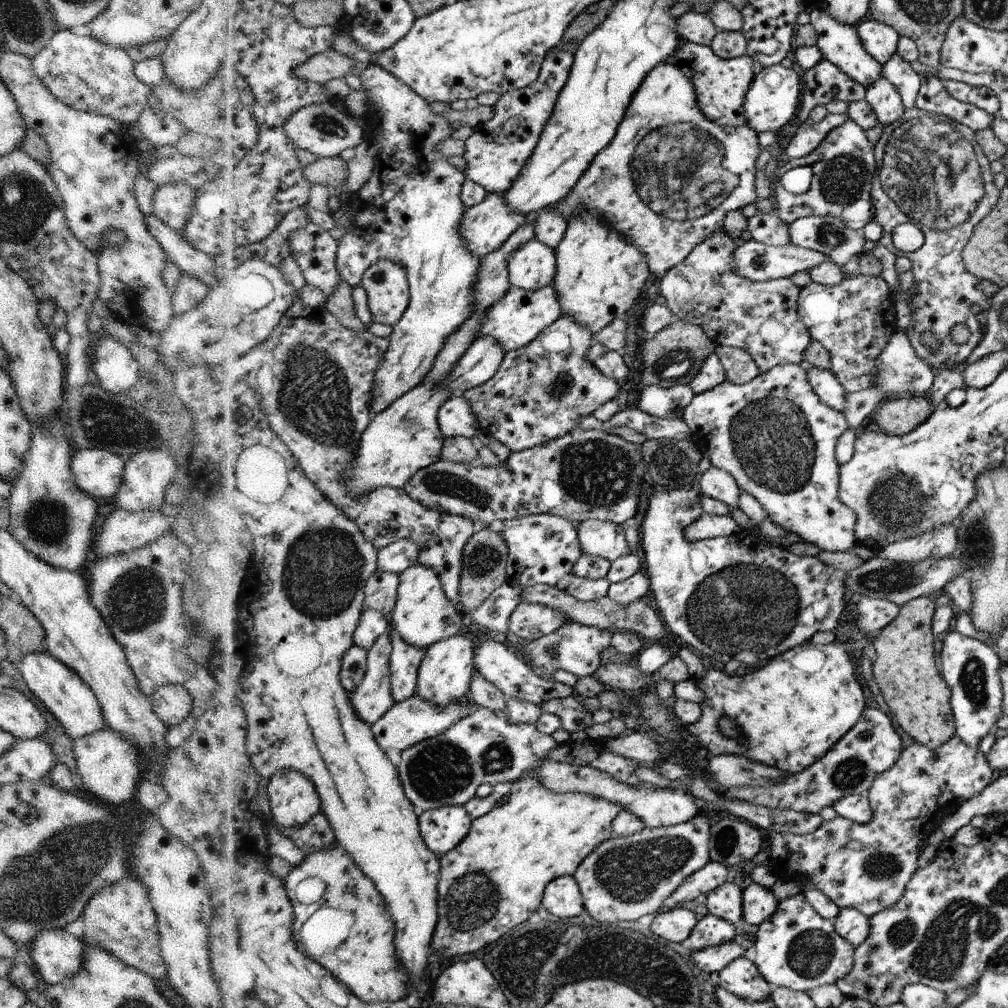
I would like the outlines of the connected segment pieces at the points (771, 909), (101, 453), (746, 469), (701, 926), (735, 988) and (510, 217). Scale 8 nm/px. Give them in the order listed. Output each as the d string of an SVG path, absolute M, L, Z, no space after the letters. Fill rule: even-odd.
M751 883L743 890L742 922L759 926L775 914L779 908L779 901L771 888Z
M106 449L78 450L71 458L71 471L80 490L95 499L108 498L122 484L125 460Z
M805 364L793 365L775 365L768 372L759 373L757 377L754 377L750 382L737 385L731 383L728 380L721 382L717 387L712 390L704 391L695 395L690 401L690 404L686 406L682 419L690 427L692 431L691 438L694 439L694 443L702 450L703 454L706 454L711 460L711 464L719 469L727 470L738 483L740 490L746 491L748 494L754 496L754 498L762 505L762 508L766 511L767 518L775 525L778 525L786 533L792 533L793 535L801 538L802 542L810 542L814 546L818 546L820 550L828 550L830 552L851 552L853 548L858 544L858 538L855 536L856 522L858 522L858 514L856 514L851 508L839 499L838 496L838 462L834 458L834 446L836 446L836 440L840 438L840 434L848 428L844 415L840 410L832 408L831 405L827 405L820 400L819 395L815 392L812 384L808 380L808 372L804 370Z
M708 913L696 923L688 937L692 950L699 951L706 947L718 946L734 938L734 926L731 921Z
M749 954L739 956L719 972L719 986L747 1001L763 1001L771 996L775 986L759 971Z
M492 193L477 205L467 210L466 219L463 220L461 232L467 241L467 247L477 256L482 257L490 255L491 252L499 250L504 243L518 230L524 227L528 217L522 213L516 213L507 204L504 194Z

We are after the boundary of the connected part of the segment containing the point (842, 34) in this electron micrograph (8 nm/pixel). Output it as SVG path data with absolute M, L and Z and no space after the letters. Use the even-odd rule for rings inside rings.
M820 8L811 9L809 15L810 23L812 23L817 32L817 43L815 45L820 49L824 59L831 61L842 72L852 77L852 80L864 85L866 88L872 86L883 77L883 65L863 47L856 26L844 25L843 22L837 21Z

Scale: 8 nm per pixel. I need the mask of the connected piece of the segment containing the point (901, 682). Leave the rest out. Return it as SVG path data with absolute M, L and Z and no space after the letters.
M916 597L904 603L899 615L873 640L877 659L872 664L874 682L894 714L898 726L916 743L935 749L955 735L955 717L950 710L950 690L934 664L934 602Z

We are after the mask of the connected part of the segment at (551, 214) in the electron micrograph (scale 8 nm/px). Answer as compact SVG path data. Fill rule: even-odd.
M555 206L539 210L534 215L535 239L555 250L567 229L565 218L555 210Z

